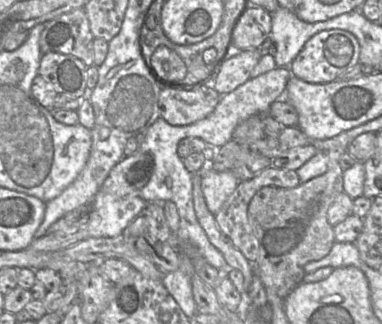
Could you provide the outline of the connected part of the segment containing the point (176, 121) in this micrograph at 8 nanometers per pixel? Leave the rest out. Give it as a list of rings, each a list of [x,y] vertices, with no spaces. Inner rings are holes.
[[[212,86],[193,90],[162,87],[158,100],[160,116],[172,126],[191,125],[208,117],[221,97]]]

